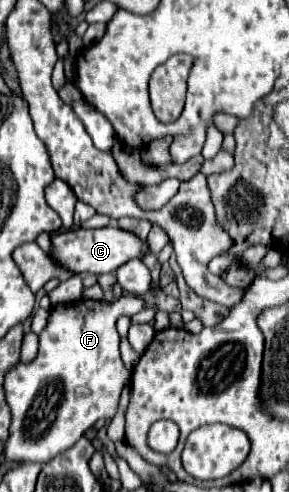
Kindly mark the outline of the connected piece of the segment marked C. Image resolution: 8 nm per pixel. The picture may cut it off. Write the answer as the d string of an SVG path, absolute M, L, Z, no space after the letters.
M106 226L106 228L96 228L96 230L78 228L78 230L60 232L60 234L52 236L52 244L54 244L54 254L52 256L58 260L58 264L62 264L64 268L68 268L76 274L116 272L116 268L120 268L128 260L142 258L144 254L148 254L146 240L142 240L136 234L126 232L118 226Z

